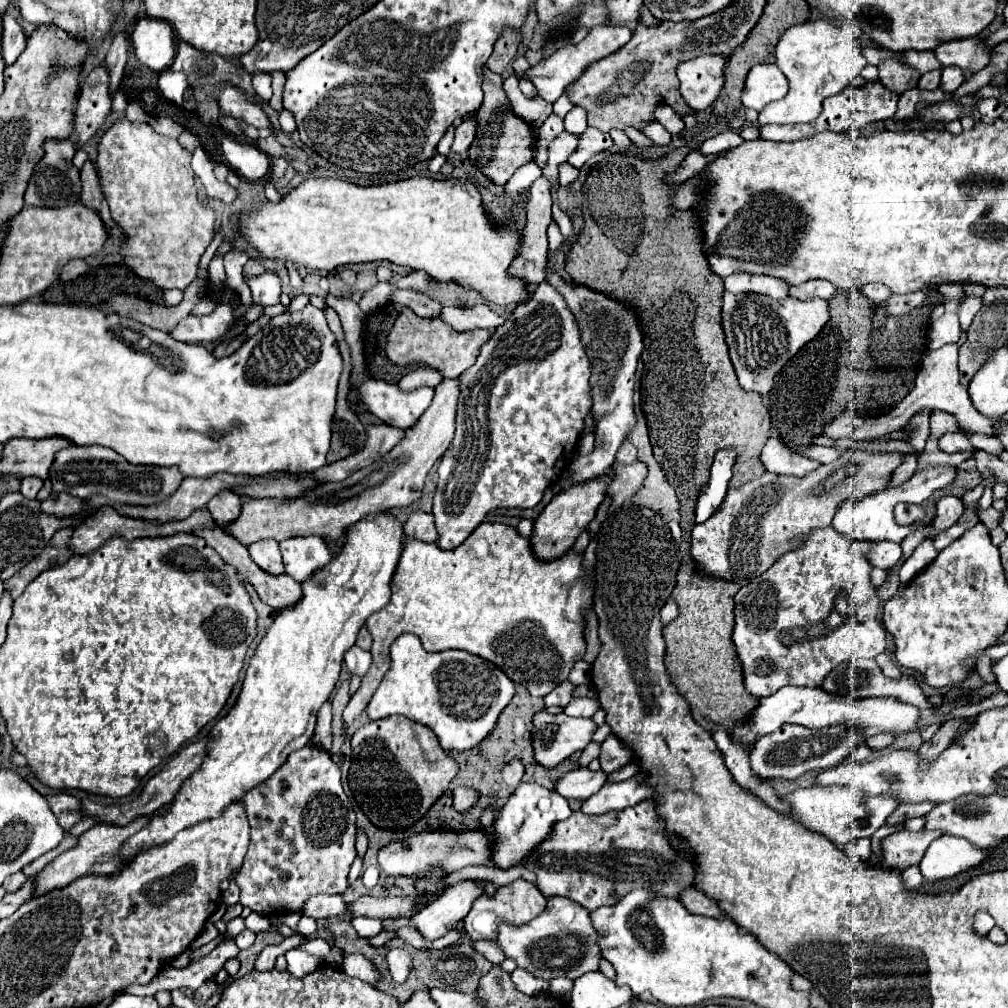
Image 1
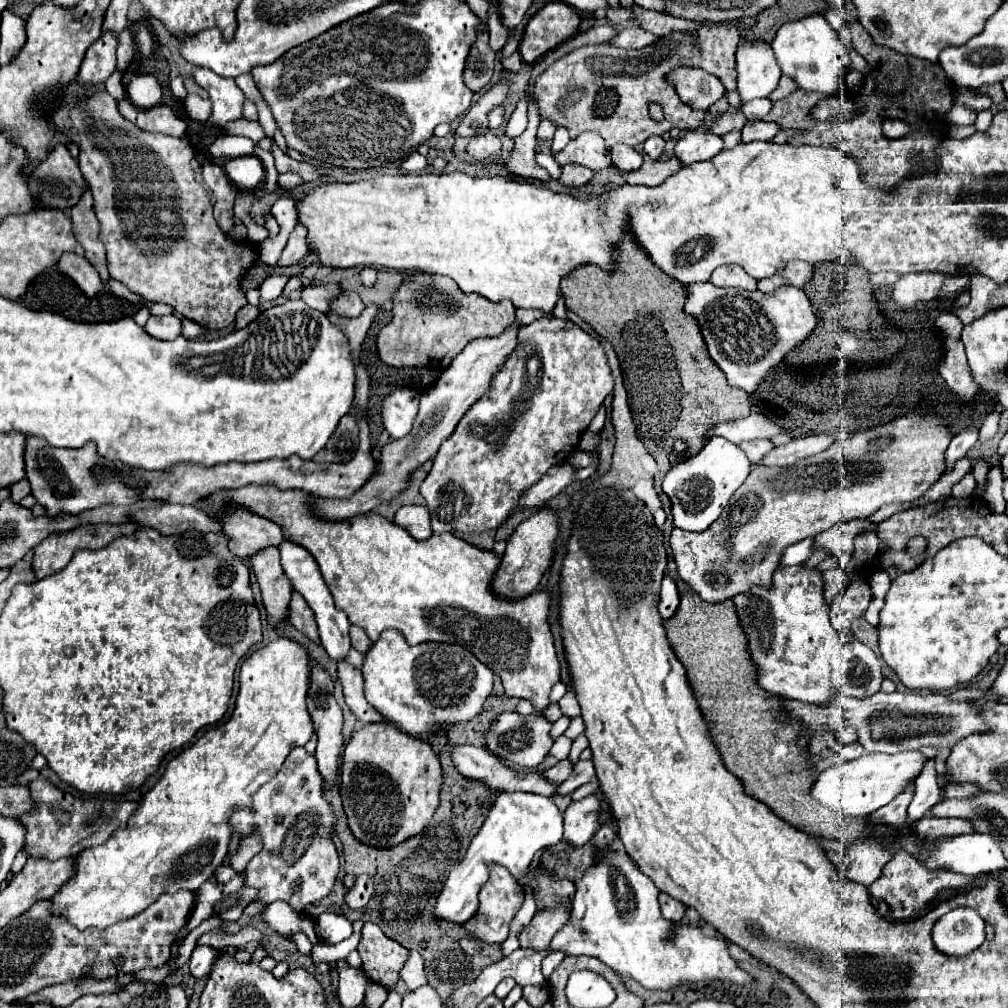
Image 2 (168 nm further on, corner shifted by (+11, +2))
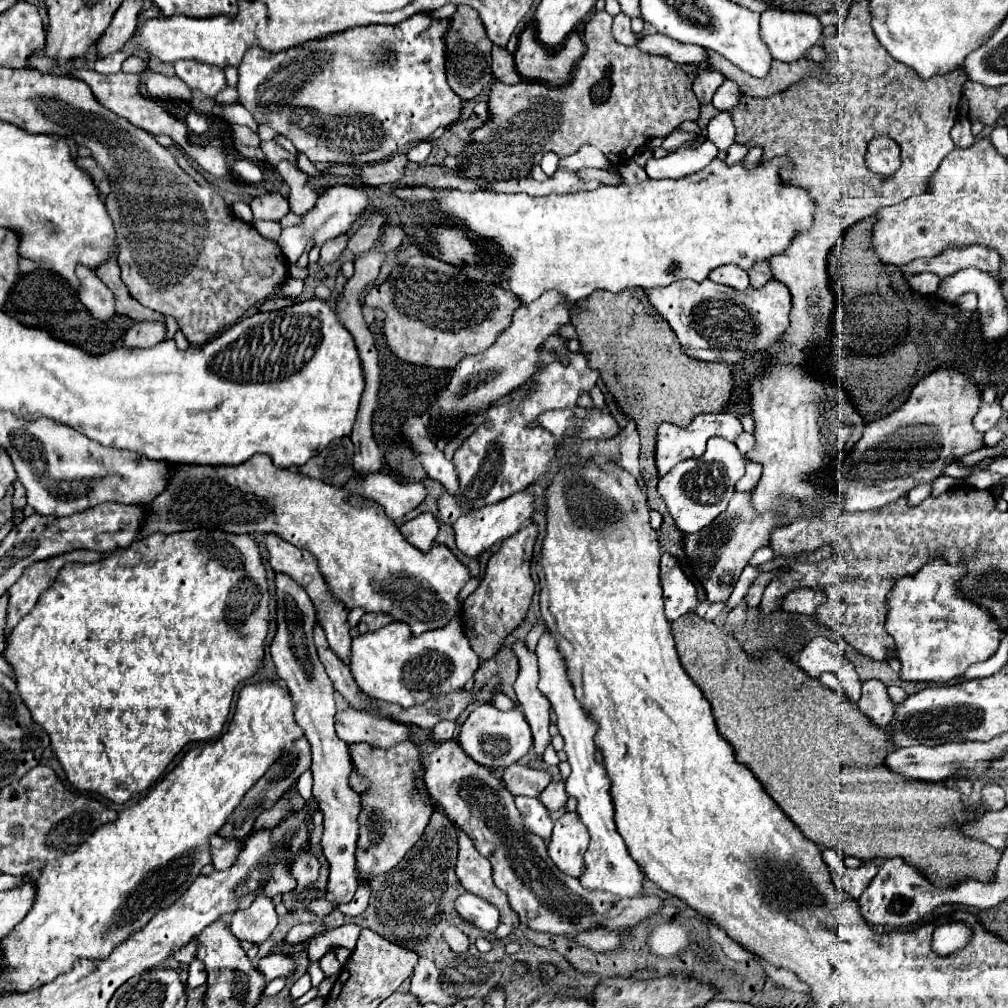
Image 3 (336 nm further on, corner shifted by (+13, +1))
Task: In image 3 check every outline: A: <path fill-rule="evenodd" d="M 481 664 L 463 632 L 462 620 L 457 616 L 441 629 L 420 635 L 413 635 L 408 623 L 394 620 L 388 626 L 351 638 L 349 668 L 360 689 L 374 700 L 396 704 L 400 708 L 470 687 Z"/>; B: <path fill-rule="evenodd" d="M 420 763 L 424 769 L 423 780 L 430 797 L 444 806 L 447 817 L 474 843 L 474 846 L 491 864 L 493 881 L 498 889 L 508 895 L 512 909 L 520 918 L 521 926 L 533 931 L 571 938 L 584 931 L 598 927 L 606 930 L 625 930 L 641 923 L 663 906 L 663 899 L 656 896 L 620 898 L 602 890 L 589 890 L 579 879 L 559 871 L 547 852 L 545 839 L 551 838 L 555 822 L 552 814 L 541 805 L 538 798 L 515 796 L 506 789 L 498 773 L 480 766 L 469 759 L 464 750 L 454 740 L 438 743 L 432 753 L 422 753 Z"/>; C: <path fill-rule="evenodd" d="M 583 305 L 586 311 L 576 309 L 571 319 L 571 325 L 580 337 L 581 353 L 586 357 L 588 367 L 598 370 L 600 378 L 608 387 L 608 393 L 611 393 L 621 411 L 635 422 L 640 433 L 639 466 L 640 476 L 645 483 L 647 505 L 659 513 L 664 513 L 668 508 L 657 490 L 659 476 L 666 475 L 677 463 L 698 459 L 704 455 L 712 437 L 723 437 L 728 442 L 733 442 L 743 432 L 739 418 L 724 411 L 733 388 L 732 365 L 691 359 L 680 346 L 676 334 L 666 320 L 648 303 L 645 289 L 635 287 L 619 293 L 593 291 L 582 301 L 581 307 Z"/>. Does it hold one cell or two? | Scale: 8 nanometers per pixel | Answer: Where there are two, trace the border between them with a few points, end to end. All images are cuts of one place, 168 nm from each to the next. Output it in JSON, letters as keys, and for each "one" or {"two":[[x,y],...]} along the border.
{"A":"one","B":{"two":[[515,796],[514,804],[520,813],[522,822],[543,840]]},"C":{"two":[[723,411],[701,412],[684,426],[660,422],[655,428],[653,455],[659,475]]}}

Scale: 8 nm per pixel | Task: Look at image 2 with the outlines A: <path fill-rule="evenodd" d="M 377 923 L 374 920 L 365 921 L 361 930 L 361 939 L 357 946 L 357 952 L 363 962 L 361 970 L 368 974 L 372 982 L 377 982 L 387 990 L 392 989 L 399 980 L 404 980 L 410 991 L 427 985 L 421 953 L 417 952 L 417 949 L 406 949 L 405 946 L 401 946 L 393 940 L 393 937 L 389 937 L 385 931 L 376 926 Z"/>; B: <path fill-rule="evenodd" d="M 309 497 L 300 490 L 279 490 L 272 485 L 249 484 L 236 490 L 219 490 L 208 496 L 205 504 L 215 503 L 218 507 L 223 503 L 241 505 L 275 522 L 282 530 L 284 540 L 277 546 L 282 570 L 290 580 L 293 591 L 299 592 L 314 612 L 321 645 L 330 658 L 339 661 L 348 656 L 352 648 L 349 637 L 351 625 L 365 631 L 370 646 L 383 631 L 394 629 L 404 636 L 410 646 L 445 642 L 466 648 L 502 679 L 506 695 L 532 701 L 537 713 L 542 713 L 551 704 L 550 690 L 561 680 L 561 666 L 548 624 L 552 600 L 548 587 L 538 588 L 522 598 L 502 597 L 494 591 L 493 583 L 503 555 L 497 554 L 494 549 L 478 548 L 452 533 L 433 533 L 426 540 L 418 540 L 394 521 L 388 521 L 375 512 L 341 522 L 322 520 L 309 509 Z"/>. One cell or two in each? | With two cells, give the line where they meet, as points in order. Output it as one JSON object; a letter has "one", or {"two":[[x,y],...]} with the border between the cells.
{"A":{"two":[[409,949],[408,956],[398,971],[399,979]]},"B":{"two":[[284,539],[295,541],[309,552],[319,567],[334,604],[345,613],[351,624]]}}

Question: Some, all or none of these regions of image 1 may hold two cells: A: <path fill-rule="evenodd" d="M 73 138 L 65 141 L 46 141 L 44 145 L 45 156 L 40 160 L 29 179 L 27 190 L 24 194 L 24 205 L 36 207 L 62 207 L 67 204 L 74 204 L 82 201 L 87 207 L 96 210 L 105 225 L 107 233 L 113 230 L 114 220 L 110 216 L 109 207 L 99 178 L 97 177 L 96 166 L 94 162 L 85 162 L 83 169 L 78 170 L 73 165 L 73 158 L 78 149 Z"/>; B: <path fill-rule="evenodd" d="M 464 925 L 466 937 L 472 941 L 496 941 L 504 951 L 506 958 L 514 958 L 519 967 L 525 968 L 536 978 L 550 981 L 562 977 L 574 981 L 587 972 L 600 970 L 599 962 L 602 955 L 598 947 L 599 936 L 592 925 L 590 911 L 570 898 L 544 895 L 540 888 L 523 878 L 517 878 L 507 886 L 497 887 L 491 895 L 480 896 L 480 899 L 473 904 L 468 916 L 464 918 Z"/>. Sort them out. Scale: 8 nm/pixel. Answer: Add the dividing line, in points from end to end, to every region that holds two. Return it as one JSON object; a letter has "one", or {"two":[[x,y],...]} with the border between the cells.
{"A":{"two":[[80,171],[81,186],[80,200]]},"B":{"two":[[546,895],[545,905],[535,917],[520,926],[502,923],[498,927],[496,940]]}}

